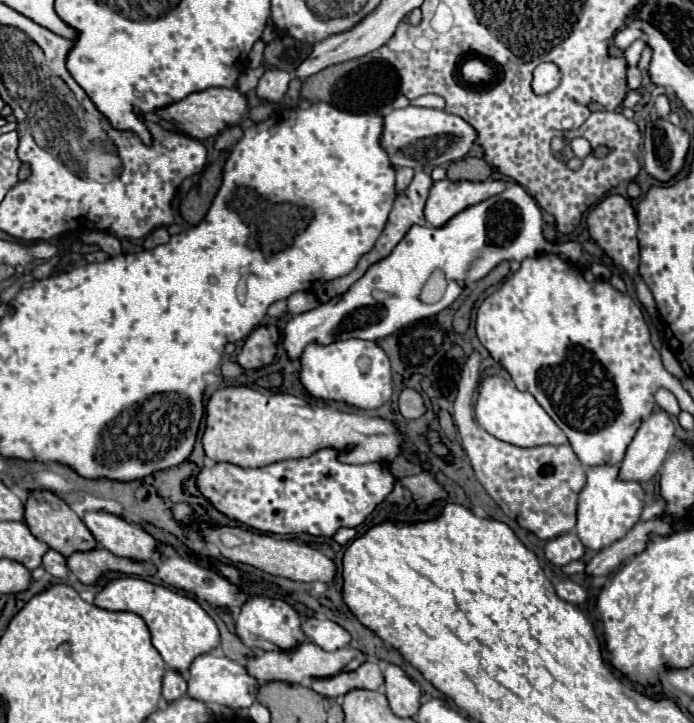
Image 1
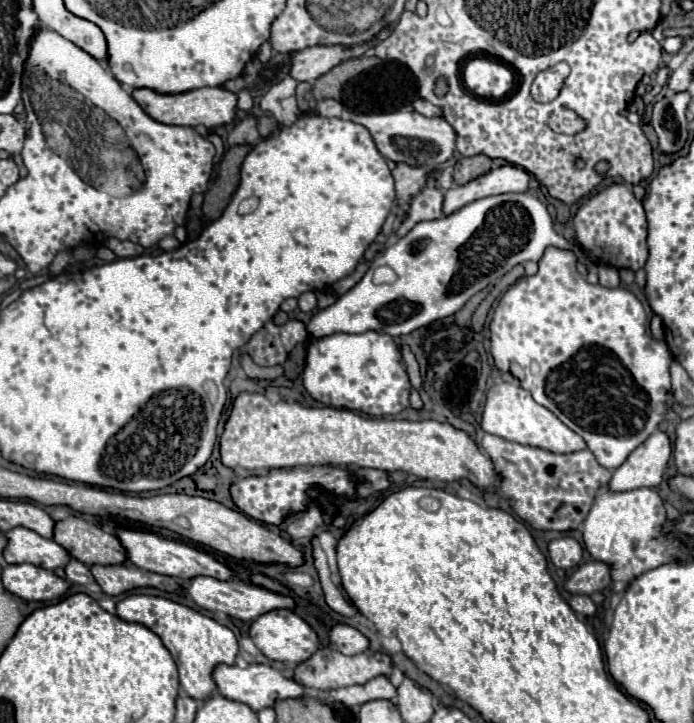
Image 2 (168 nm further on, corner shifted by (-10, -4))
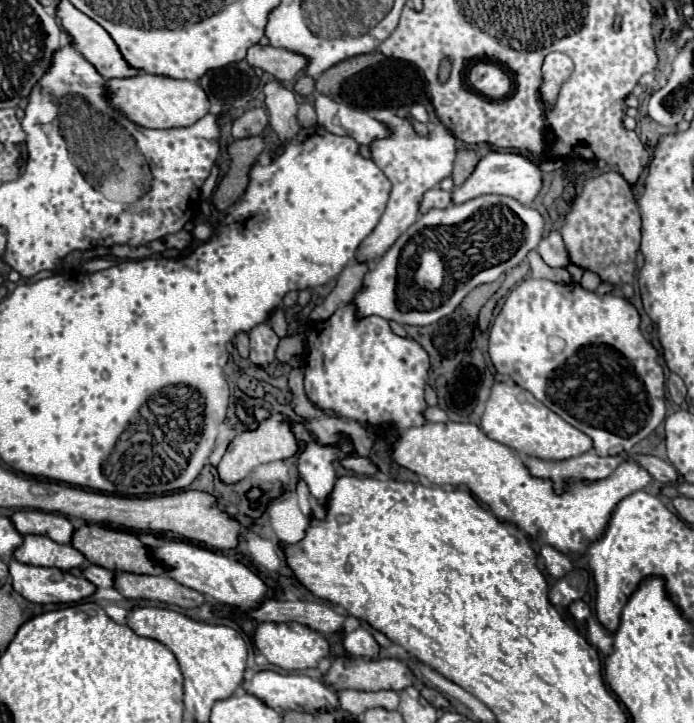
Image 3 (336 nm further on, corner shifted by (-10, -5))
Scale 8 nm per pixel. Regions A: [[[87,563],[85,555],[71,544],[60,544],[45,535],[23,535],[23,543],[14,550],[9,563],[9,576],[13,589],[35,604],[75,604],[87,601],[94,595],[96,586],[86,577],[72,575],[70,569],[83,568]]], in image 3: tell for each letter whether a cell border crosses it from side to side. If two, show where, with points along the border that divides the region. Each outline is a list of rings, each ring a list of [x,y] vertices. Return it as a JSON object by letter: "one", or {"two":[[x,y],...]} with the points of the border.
{"A":{"two":[[13,559],[26,564],[57,567],[68,571]]}}

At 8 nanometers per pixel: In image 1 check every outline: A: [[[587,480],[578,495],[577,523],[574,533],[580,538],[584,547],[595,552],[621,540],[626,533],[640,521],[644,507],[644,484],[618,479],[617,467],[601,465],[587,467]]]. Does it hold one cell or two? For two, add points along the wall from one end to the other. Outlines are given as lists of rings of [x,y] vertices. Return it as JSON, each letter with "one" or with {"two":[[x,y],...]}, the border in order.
{"A":"one"}

